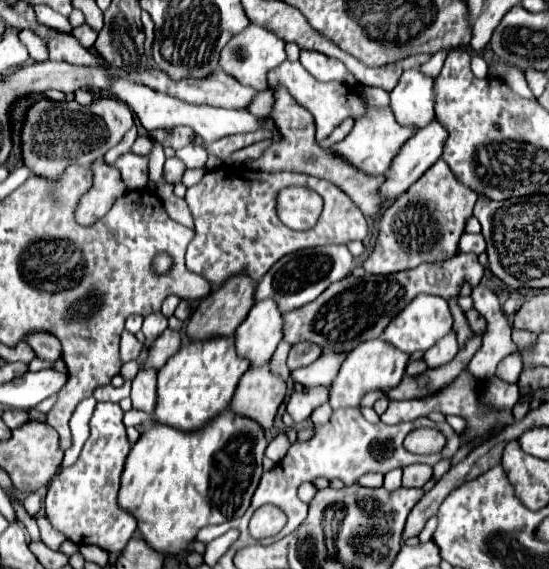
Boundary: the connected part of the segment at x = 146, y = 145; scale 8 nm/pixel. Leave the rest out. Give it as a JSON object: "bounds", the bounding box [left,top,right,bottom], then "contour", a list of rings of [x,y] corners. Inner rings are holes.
{"bounds":[132,136,154,156],"contour":[[[138,136],[132,146],[132,152],[140,154],[140,156],[148,156],[152,152],[152,146],[154,146],[154,142],[148,136]]]}

